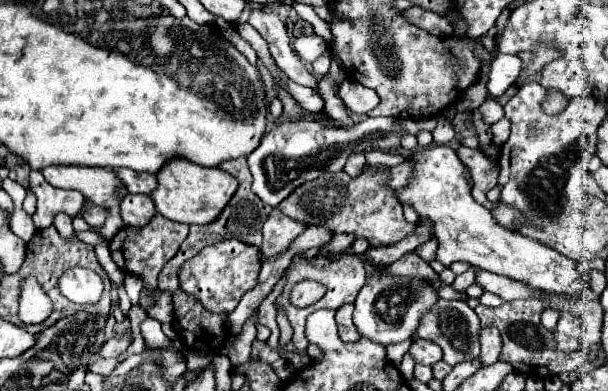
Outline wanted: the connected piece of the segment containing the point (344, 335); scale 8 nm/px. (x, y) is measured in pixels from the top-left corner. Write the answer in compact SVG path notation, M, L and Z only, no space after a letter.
M345 304L345 306L341 306L341 310L337 310L337 316L335 316L337 328L339 328L339 338L343 342L357 342L361 338L351 320L353 310L355 310L355 304Z

